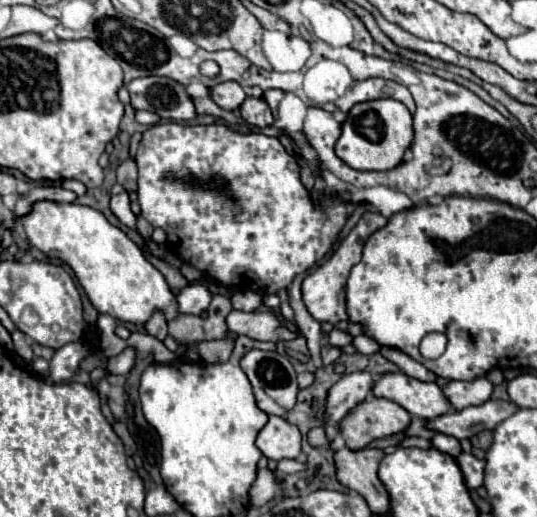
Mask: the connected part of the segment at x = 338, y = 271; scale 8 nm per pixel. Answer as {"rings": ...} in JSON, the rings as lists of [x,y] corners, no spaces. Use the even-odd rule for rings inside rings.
{"rings":[[[365,212],[359,222],[355,224],[355,228],[341,240],[341,244],[337,246],[337,250],[319,266],[315,268],[311,274],[307,274],[307,278],[303,280],[303,302],[309,310],[309,314],[319,320],[319,322],[331,322],[337,324],[341,320],[347,320],[347,310],[345,310],[345,282],[347,276],[351,272],[351,268],[361,260],[361,250],[365,240],[377,232],[377,228],[383,228],[387,224],[387,220],[379,214],[379,212]]]}

